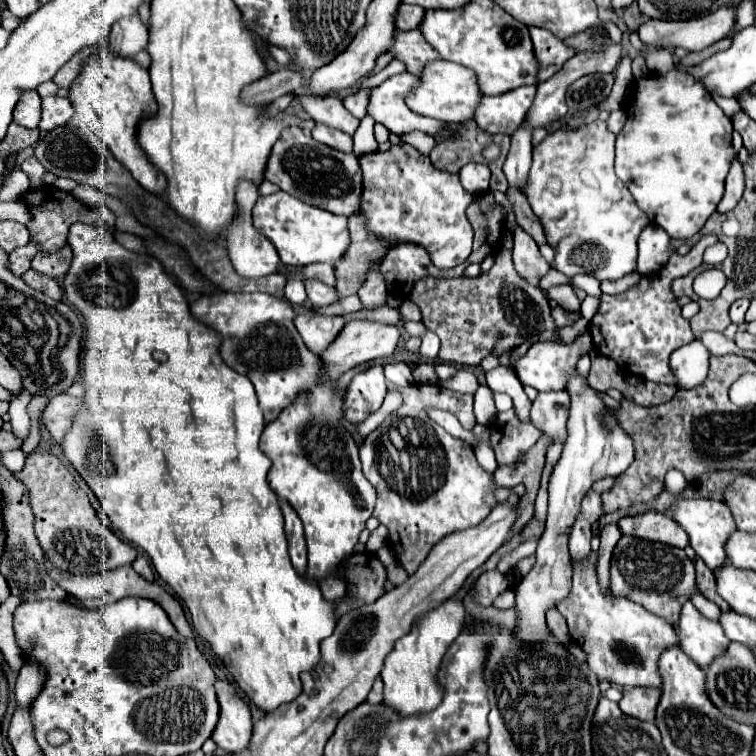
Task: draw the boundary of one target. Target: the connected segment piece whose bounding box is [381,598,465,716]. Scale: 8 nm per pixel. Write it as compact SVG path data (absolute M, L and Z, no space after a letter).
M449 598L437 610L431 610L423 618L417 618L411 632L395 642L381 670L381 678L385 684L383 704L393 706L393 710L401 716L415 716L415 714L425 714L435 710L435 706L443 700L445 694L445 688L439 684L437 672L443 654L461 632L463 616L465 616L463 604L459 600Z

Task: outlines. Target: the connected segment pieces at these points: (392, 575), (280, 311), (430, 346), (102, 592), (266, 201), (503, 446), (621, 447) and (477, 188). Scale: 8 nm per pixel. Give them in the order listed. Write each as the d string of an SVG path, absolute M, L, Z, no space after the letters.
M389 564L389 566L387 566L387 580L389 580L391 584L399 586L399 584L403 584L407 578L409 578L409 574L403 570L403 566L399 566L399 564Z
M219 292L193 302L191 314L221 336L219 354L229 368L247 376L257 392L265 424L271 424L299 394L309 394L325 382L327 366L321 356L311 354L293 326L293 306L287 298L271 294Z
M433 332L423 334L423 344L421 344L419 354L421 354L425 360L435 360L435 358L437 358L437 352L439 352L439 338L437 338Z
M121 566L119 570L109 570L109 572L103 572L103 574L97 574L97 576L83 576L83 574L61 574L57 584L67 592L67 594L73 594L73 596L79 596L79 598L99 598L99 600L109 600L109 602L117 602L119 598L125 598L125 596L143 596L143 598L149 598L153 602L157 602L159 606L163 606L163 610L167 612L169 620L173 622L173 626L179 630L179 634L187 636L187 638L193 638L195 632L191 630L187 618L185 618L185 612L181 608L181 604L169 594L165 592L159 584L155 582L147 582L145 578L141 578L131 566Z
M275 192L271 196L259 196L253 208L253 226L259 234L267 236L279 252L283 264L305 266L311 262L333 264L349 246L347 218L331 214L327 210L309 206L287 192Z
M515 408L503 412L503 420L501 416L497 418L497 422L491 426L489 436L489 442L497 456L497 464L515 466L523 462L527 450L535 446L539 436L541 430L535 428L531 422L519 420Z
M575 370L567 376L565 390L571 398L569 420L567 420L567 440L559 462L549 478L549 514L545 522L545 532L537 546L537 562L531 572L515 586L517 602L515 608L521 616L517 636L527 642L545 640L549 628L545 624L545 610L563 600L571 590L571 562L567 550L567 534L579 512L579 502L591 488L595 480L605 476L619 476L633 462L635 446L631 436L619 426L615 412L603 402L599 392Z
M467 164L459 170L461 184L471 194L485 194L489 190L489 168L487 164Z

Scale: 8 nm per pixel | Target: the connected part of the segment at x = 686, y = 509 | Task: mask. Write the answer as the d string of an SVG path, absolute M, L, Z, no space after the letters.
M677 496L673 500L673 504L669 506L669 514L687 532L689 546L697 552L699 558L703 558L703 562L711 570L717 570L719 566L725 564L727 558L725 558L723 544L725 544L727 536L731 534L731 530L735 530L735 522L733 522L729 508L723 502L711 500L711 498L681 498L681 496Z

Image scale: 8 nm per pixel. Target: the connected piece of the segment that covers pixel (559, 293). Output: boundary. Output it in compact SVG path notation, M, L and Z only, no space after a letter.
M569 284L549 288L549 290L547 290L547 296L549 296L551 300L555 300L559 306L567 308L567 310L575 310L575 312L577 312L579 306L581 306L581 298L575 294L575 290L573 290Z

